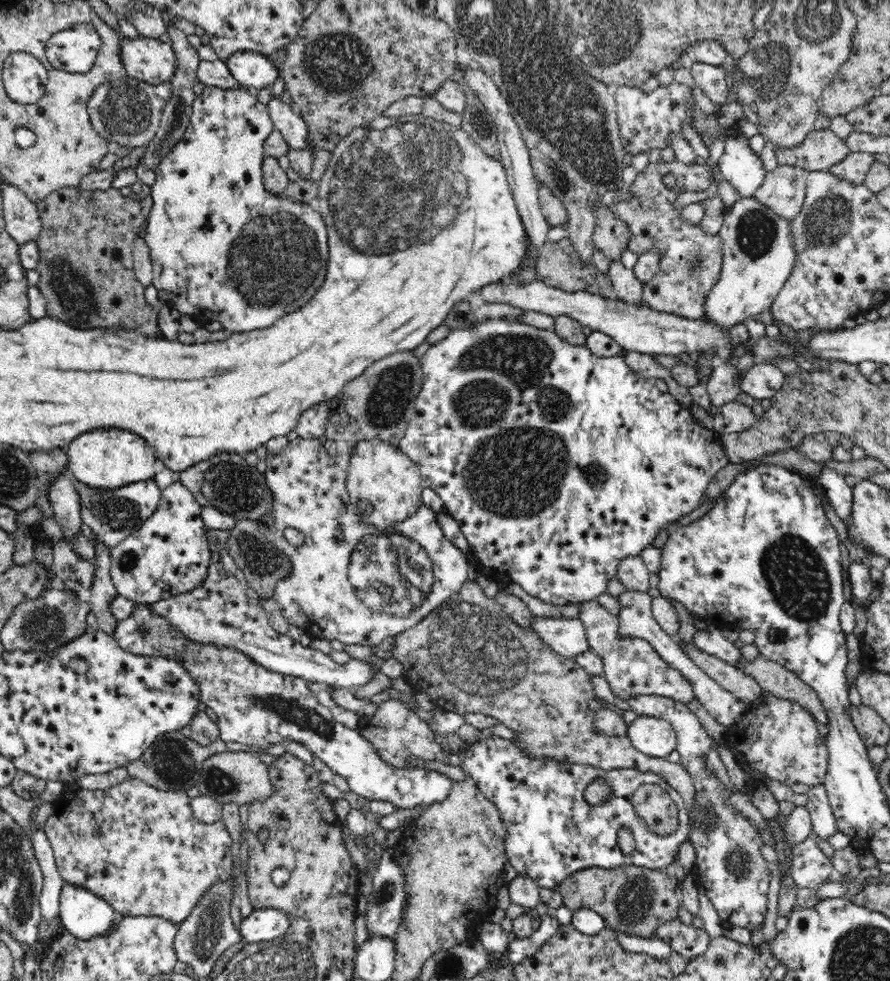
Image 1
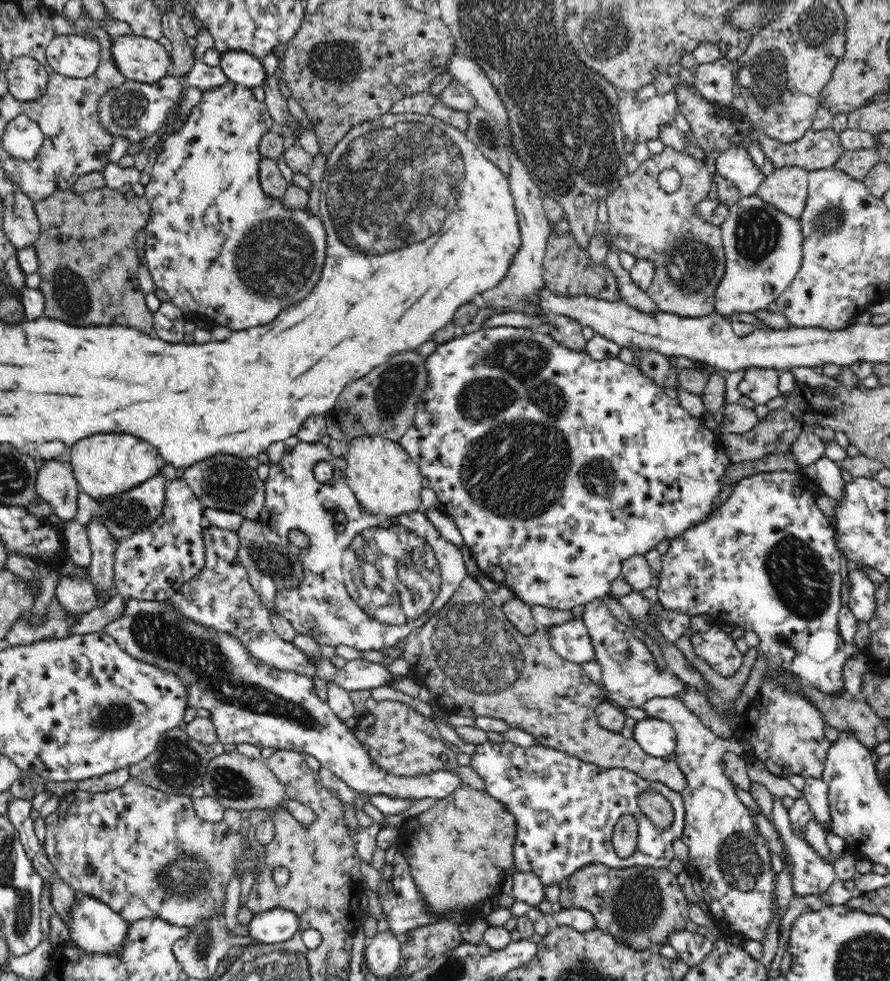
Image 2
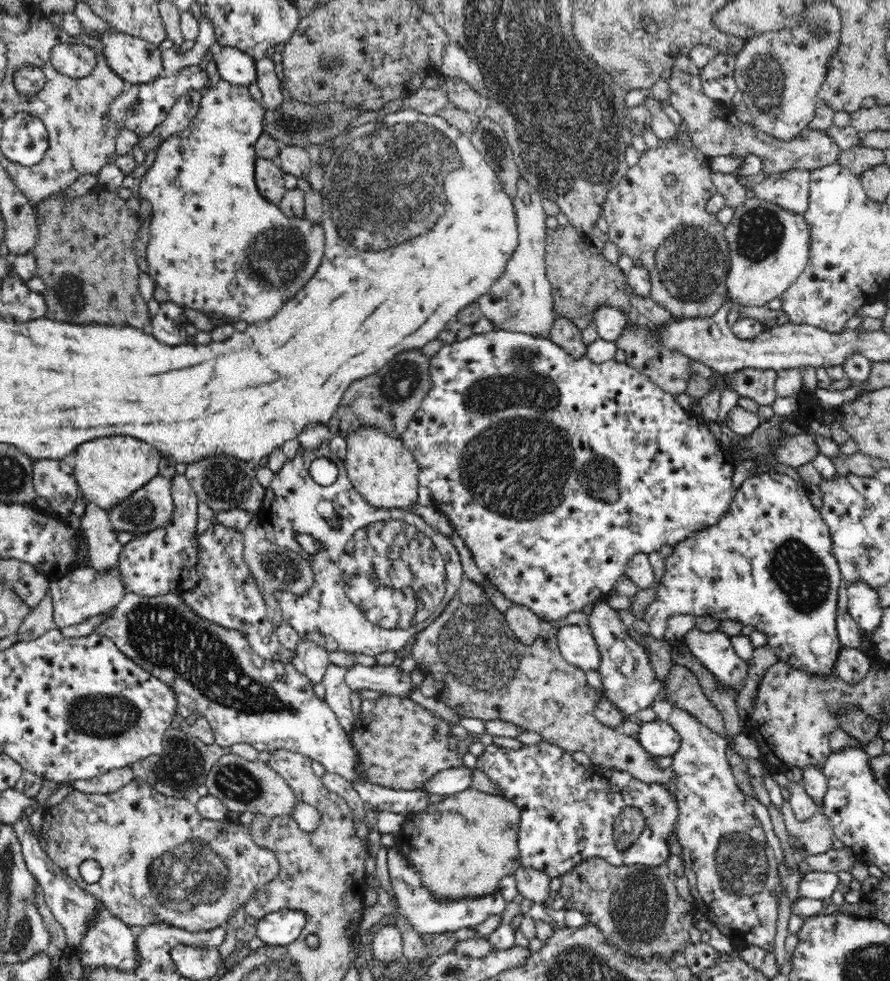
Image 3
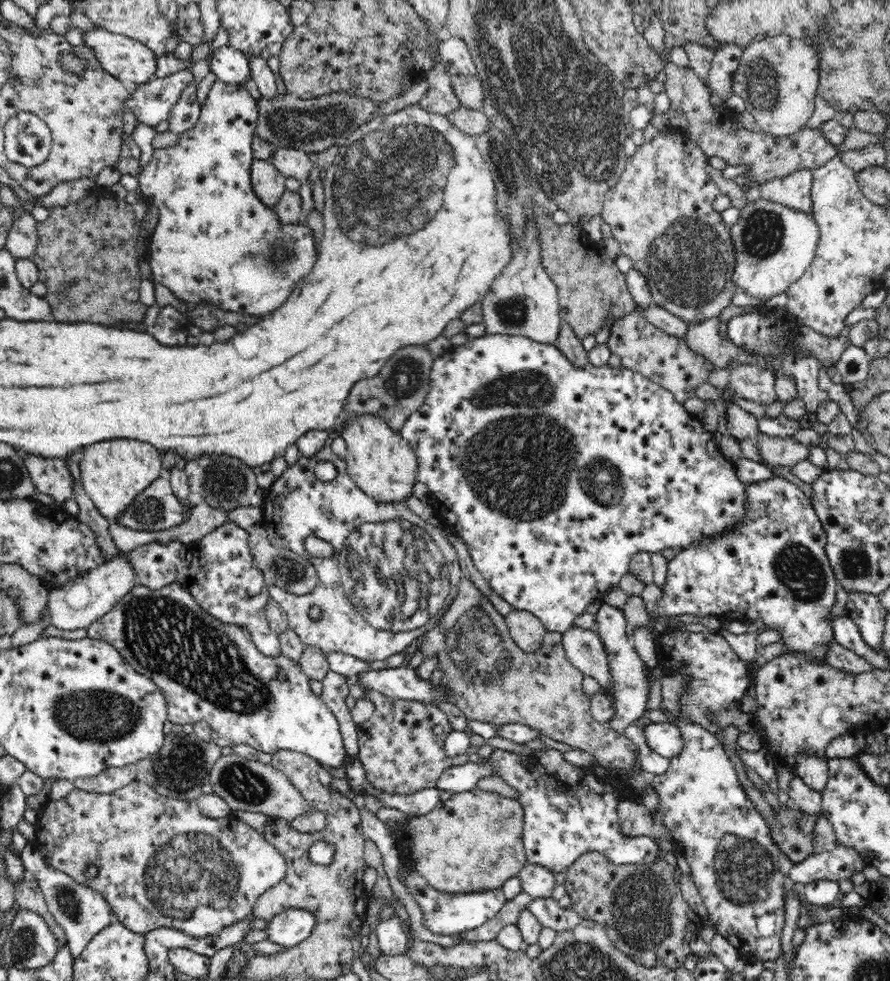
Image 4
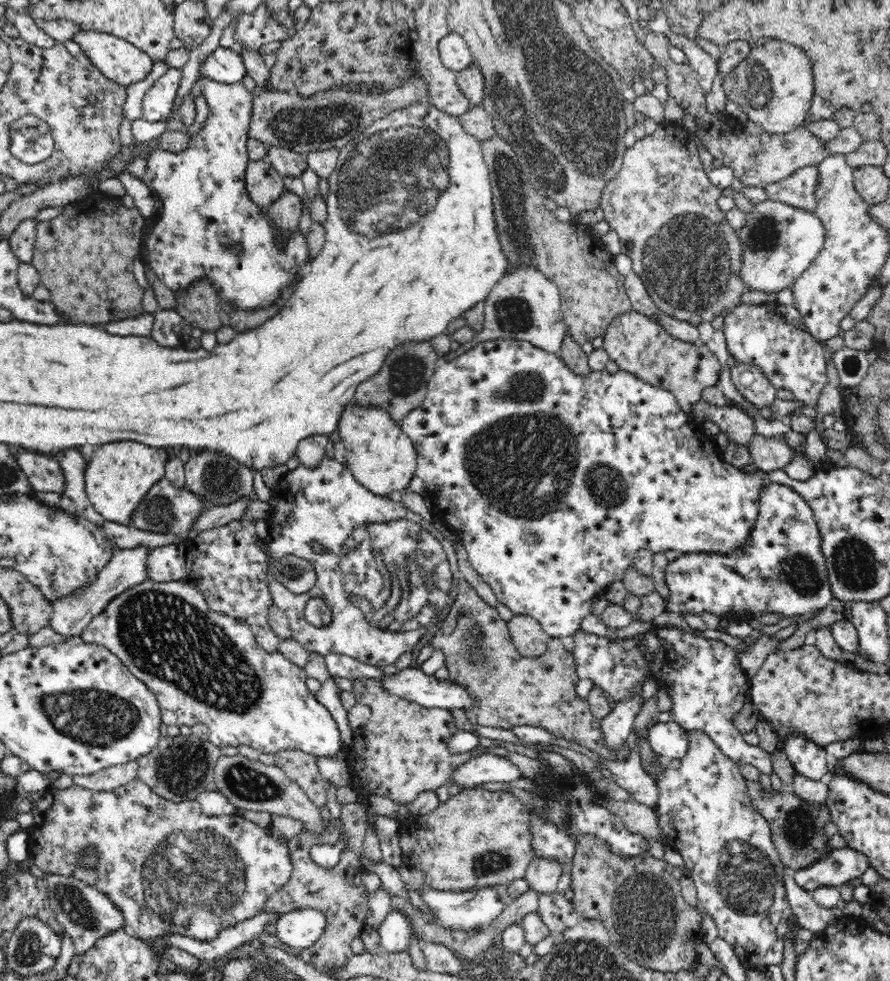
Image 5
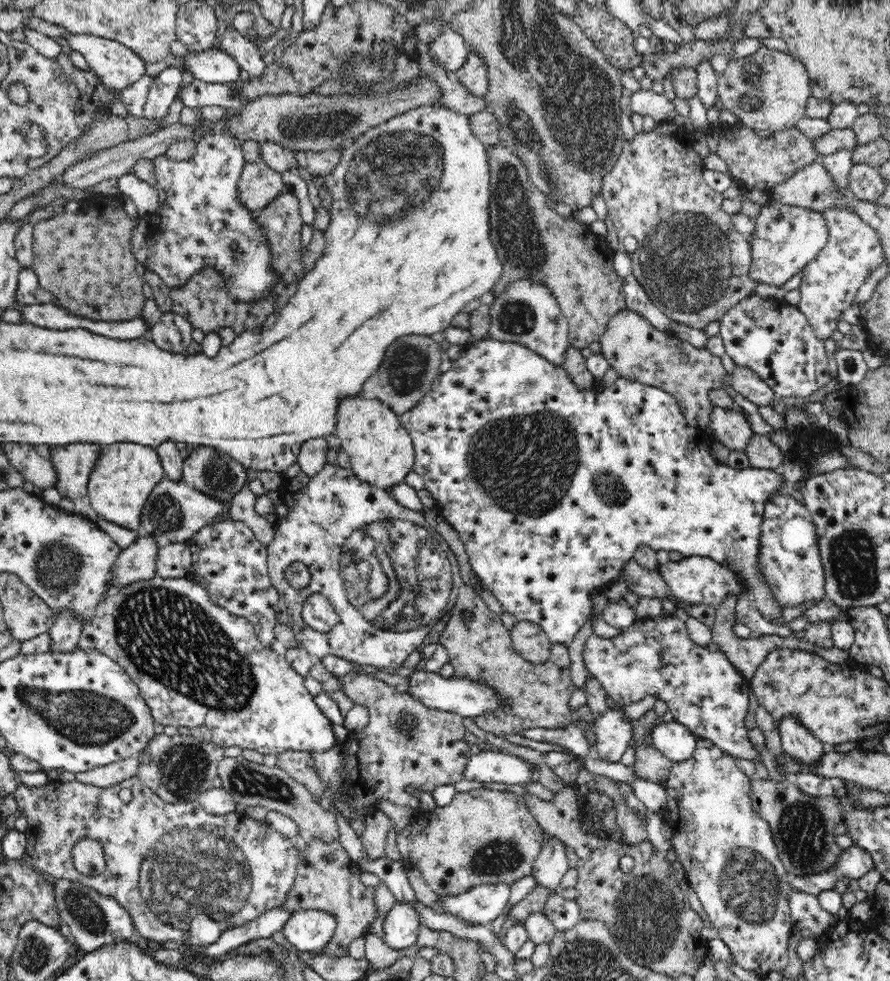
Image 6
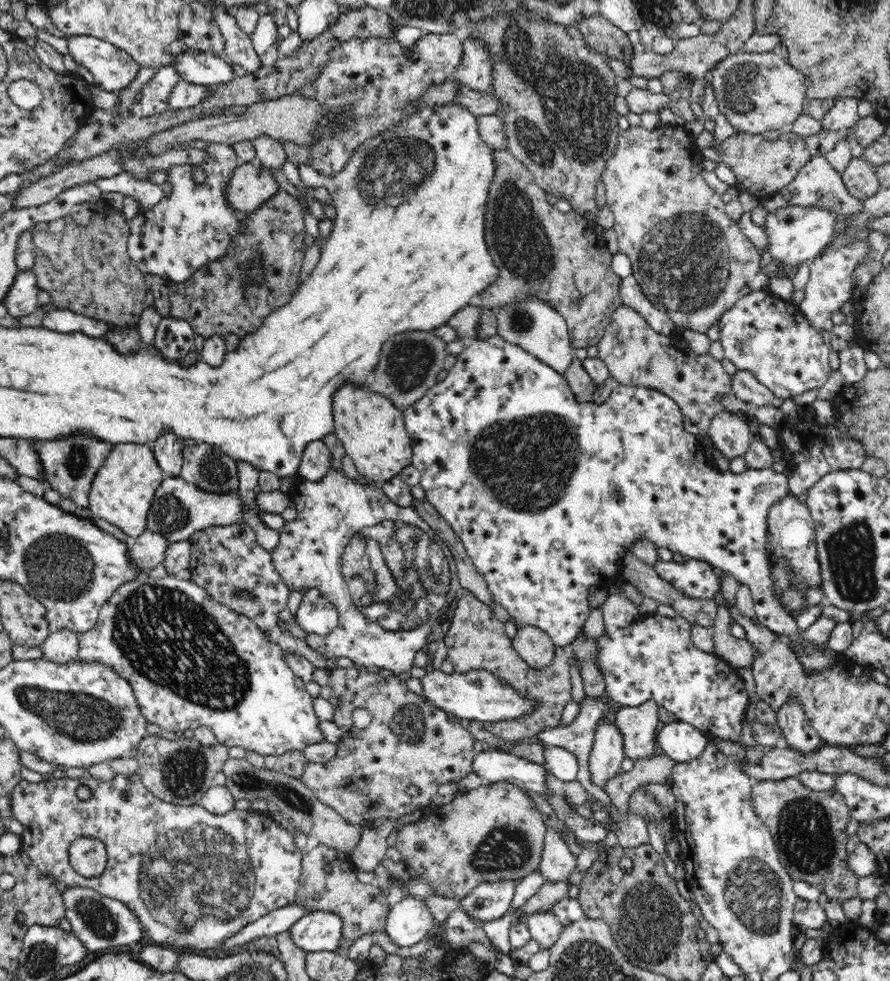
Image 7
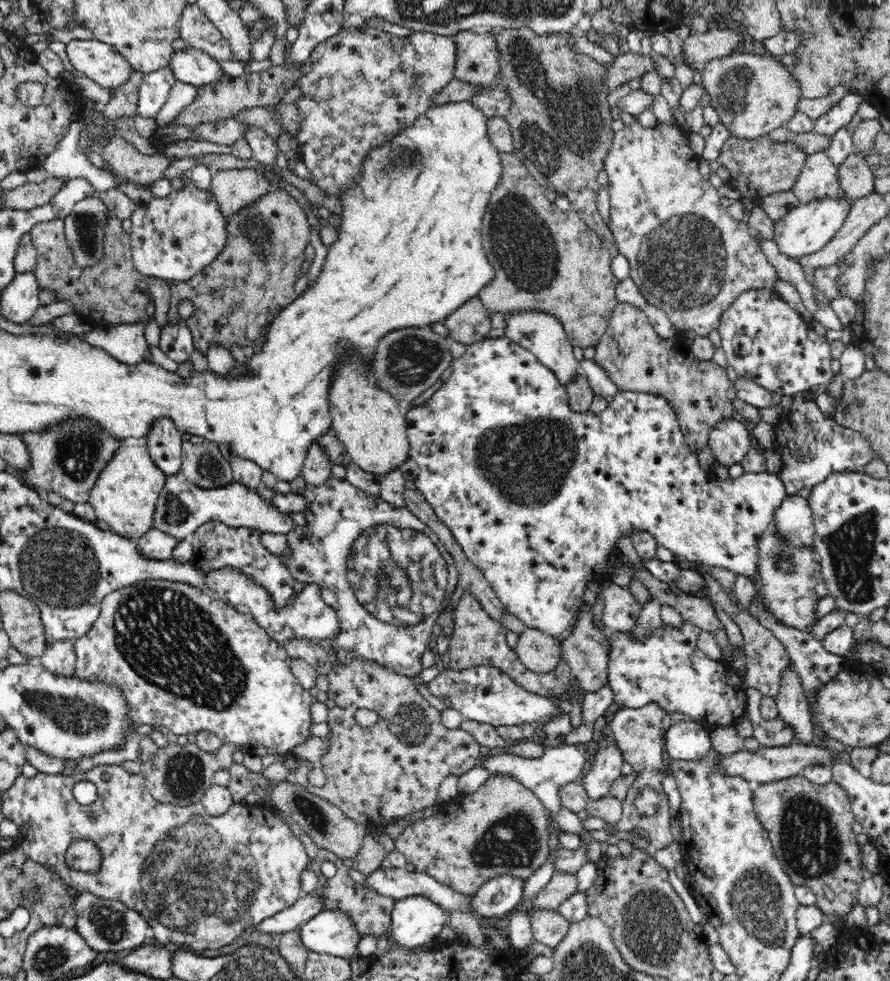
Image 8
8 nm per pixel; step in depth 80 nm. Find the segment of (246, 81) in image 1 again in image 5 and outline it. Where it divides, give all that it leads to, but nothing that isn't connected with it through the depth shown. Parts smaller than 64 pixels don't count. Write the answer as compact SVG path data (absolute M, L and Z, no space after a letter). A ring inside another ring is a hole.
M216 48L199 66L199 75L202 78L222 84L241 83L246 74L241 56L230 48Z

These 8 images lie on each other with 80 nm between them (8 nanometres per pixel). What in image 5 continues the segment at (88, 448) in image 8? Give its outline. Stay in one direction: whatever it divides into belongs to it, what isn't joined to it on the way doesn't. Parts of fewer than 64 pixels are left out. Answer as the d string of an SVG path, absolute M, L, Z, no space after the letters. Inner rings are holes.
M72 446L68 450L62 450L62 452L54 454L53 457L58 459L58 463L62 467L65 484L62 495L74 503L75 516L102 527L105 519L93 508L86 492L85 468L88 461L84 459L80 446Z

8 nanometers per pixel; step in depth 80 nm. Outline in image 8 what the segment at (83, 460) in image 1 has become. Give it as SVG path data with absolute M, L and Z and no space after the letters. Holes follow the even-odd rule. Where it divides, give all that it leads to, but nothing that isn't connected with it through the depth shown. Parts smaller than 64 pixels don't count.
M122 444L98 477L89 502L97 519L108 523L111 531L123 538L138 540L154 529L156 504L166 486L166 477L150 458L147 447Z

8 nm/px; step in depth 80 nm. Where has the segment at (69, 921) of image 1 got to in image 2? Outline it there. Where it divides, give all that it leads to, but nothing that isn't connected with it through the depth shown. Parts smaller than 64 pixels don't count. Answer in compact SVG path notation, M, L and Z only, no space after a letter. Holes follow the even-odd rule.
M78 894L79 903L71 912L71 938L70 941L78 945L86 955L104 955L117 957L128 934L129 924L116 912L102 901L90 896Z

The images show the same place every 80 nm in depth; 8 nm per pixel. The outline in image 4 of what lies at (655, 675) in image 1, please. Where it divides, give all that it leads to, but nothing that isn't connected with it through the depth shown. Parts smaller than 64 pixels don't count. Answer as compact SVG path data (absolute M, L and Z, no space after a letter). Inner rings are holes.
M608 604L602 605L596 615L597 627L596 632L605 647L609 652L609 663L611 668L611 675L615 682L615 687L608 692L613 701L614 716L606 722L606 727L612 729L618 739L624 737L624 731L628 726L638 724L638 720L646 711L646 702L648 698L648 677L646 672L648 668L638 658L638 653L634 649L628 631L628 620L625 617L625 612L614 606Z

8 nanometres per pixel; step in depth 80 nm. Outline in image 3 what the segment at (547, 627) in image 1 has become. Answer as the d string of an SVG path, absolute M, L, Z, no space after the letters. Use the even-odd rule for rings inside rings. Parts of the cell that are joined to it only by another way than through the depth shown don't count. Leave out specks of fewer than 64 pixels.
M588 625L562 626L558 632L558 646L562 656L571 665L584 672L592 669L599 673L600 651Z

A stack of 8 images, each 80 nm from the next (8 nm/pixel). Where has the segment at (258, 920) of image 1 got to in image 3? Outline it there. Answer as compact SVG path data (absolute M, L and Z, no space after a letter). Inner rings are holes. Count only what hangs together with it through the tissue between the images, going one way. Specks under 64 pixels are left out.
M282 909L267 914L255 925L257 936L272 946L286 946L299 939L307 918L301 910Z

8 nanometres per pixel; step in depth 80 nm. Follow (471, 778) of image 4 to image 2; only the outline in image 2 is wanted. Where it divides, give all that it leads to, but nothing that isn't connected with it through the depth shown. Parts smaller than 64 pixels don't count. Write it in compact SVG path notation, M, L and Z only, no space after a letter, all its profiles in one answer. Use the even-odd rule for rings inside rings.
M126 598L124 610L119 619L109 623L103 630L118 643L118 646L136 660L154 665L162 671L174 673L188 691L186 709L205 708L216 729L217 740L220 744L252 744L262 750L275 748L291 750L304 755L314 756L320 761L321 768L330 770L339 776L356 793L367 792L376 794L383 792L390 796L411 796L411 798L446 798L464 783L454 771L437 771L432 774L418 776L418 778L399 778L389 776L379 770L368 757L368 751L358 741L355 733L346 727L346 723L338 718L329 707L327 701L322 701L318 695L312 679L304 674L280 670L275 666L267 665L252 656L242 641L227 633L218 633L210 627L202 627L198 623L182 616L167 600L138 600Z

